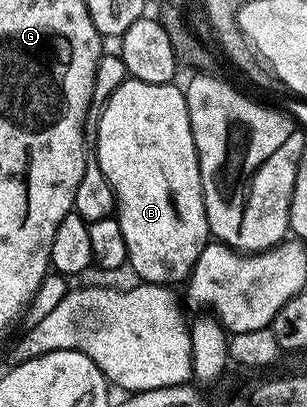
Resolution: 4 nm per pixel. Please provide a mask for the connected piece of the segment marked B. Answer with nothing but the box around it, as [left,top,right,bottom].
[96,78,211,286]

